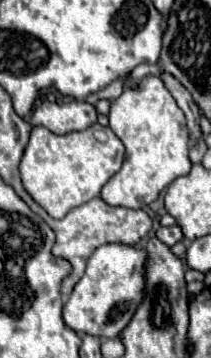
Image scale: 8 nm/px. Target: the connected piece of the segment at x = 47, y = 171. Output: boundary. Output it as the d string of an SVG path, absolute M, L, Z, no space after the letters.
M99 123L69 135L55 135L49 129L33 127L19 163L21 183L53 219L63 219L73 207L99 197L101 187L121 169L123 151L123 143L115 133Z

